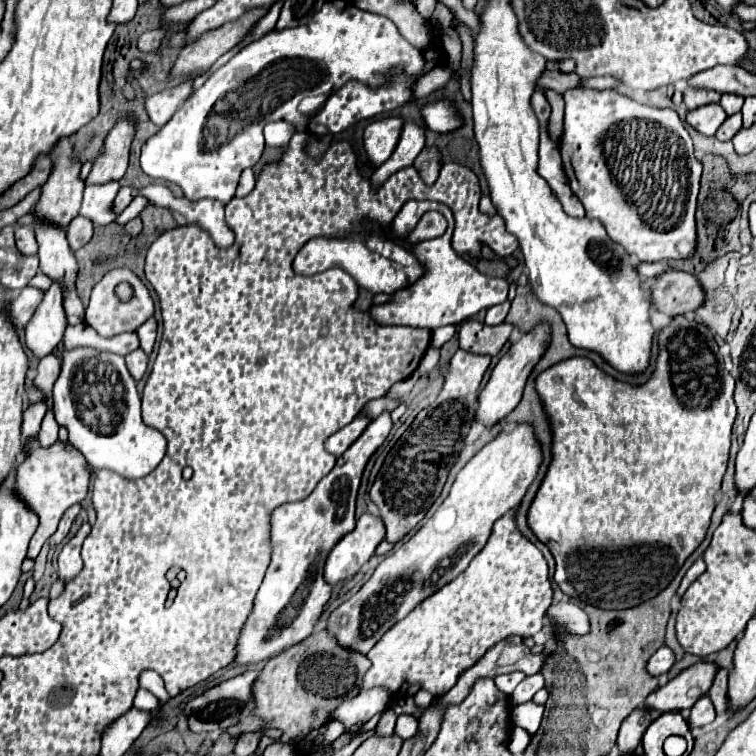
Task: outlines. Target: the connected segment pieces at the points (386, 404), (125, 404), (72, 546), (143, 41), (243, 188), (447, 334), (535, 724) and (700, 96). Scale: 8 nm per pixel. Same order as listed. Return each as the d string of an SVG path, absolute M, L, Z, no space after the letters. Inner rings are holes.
M372 399L370 403L366 403L366 407L362 407L360 413L366 413L370 417L378 417L382 411L392 411L398 405L396 399Z
M72 349L62 355L62 373L54 385L52 393L54 415L58 425L68 427L68 439L82 451L86 461L94 471L110 469L126 479L138 479L148 475L164 457L166 439L160 431L148 427L140 417L140 397L136 393L136 383L130 377L124 357L114 353L98 353L94 349Z
M84 523L78 533L64 545L64 549L58 555L58 576L62 583L72 581L80 571L82 571L82 557L80 557L80 547L86 535L90 533L90 523Z
M162 29L144 33L144 35L138 39L138 47L140 47L140 51L152 51L152 49L156 49L156 47L160 45L162 37L164 37L164 31L162 31Z
M246 169L242 171L240 175L240 183L238 183L238 189L236 189L236 197L246 197L256 185L256 175L252 169Z
M444 325L438 331L432 331L432 345L442 347L456 333L456 325Z
M528 701L528 703L522 703L522 705L516 705L512 709L512 719L518 727L526 729L530 735L534 735L540 727L540 721L542 721L542 713L544 713L544 705L536 705L534 701Z
M688 87L684 91L684 103L686 107L692 111L696 107L702 107L702 105L710 105L710 103L718 103L720 101L720 93L716 91L706 91L706 89L692 89Z

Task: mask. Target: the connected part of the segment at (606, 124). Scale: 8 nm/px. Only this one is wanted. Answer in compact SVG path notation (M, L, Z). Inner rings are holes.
M582 89L562 93L566 101L560 153L572 191L586 209L586 219L598 219L610 239L640 261L686 259L696 247L696 195L702 163L694 157L692 139L674 109L642 105L614 89Z

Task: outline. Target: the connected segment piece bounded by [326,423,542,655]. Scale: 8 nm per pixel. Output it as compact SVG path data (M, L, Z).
M526 423L516 425L508 435L500 433L482 447L456 475L456 481L438 511L406 543L402 543L400 549L390 553L376 567L356 595L330 613L326 631L338 639L340 647L350 647L350 651L366 655L394 623L404 619L414 607L456 579L470 565L474 555L486 545L492 525L520 503L536 477L540 461L540 447L532 427Z

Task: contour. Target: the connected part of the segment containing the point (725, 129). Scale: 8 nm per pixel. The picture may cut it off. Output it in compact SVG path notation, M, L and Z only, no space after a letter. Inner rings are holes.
M734 113L734 115L730 115L730 117L722 123L722 127L718 129L716 137L718 137L720 141L732 141L732 137L734 137L740 129L742 129L742 115L740 115L740 113Z

